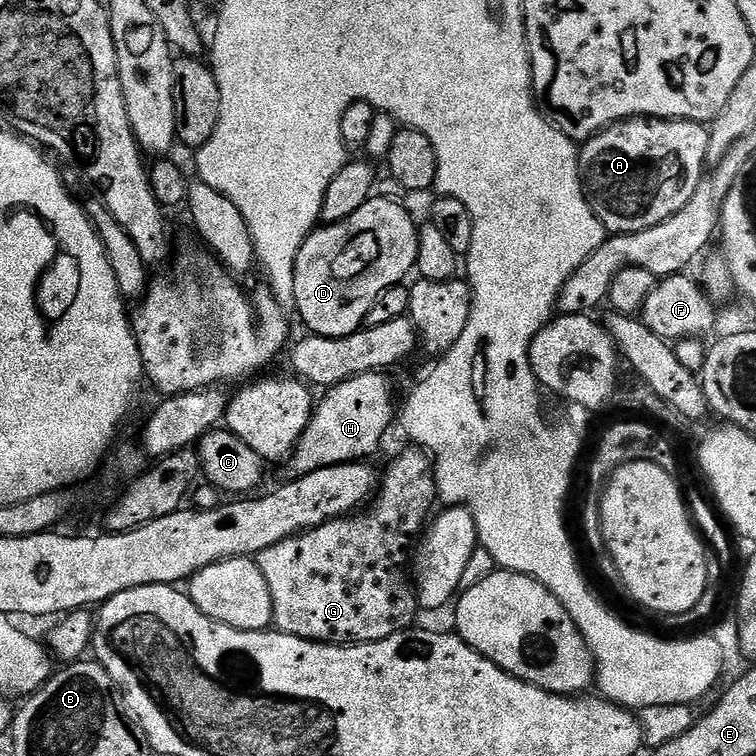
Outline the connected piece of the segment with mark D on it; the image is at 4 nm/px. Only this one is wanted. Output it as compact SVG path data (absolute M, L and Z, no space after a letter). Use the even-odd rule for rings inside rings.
M370 198L363 204L362 206L358 206L358 210L354 210L354 214L350 214L350 218L346 218L345 220L340 220L336 224L324 224L323 226L317 227L312 233L306 238L306 242L302 246L302 250L298 250L298 262L294 262L294 302L296 303L295 315L297 317L300 316L300 320L302 323L308 327L307 331L311 333L313 336L325 336L326 338L342 338L343 336L349 336L350 334L354 334L355 332L359 332L361 328L365 327L364 319L366 318L366 314L370 310L370 306L374 306L374 298L378 298L378 294L382 294L382 290L386 290L390 286L394 286L395 284L405 283L409 278L408 275L413 275L416 259L418 258L418 242L420 241L420 228L418 224L415 224L412 221L412 216L407 212L406 209L403 208L400 204L395 204L392 200L376 200L377 198Z

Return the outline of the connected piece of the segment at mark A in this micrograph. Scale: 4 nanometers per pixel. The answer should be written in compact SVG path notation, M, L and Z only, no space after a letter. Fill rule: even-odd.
M637 116L631 120L619 120L609 128L603 128L595 136L583 141L579 149L580 181L588 195L588 204L609 233L637 232L658 222L666 222L698 190L698 182L703 178L707 165L707 144L709 129L694 120L654 120Z

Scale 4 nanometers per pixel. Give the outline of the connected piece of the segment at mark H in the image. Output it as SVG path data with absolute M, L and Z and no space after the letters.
M367 372L335 384L321 395L324 396L321 400L319 397L318 403L312 409L310 422L286 464L293 477L372 458L368 456L379 450L392 419L395 416L397 419L398 416L396 396L392 393L392 384L386 377L384 372Z

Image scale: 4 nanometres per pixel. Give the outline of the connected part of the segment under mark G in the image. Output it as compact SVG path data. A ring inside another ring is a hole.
M408 446L408 449L401 456L396 456L389 462L388 469L382 472L382 479L379 481L370 503L363 510L357 511L351 516L341 516L339 520L326 522L322 526L312 528L299 536L286 538L282 542L259 552L258 563L262 570L262 578L266 578L266 586L270 586L272 619L275 627L279 631L303 640L315 640L318 644L369 644L411 629L413 627L412 619L415 618L416 612L418 613L418 605L414 580L410 575L410 557L413 555L414 545L417 543L418 537L425 531L426 521L429 519L428 511L431 510L432 503L435 505L437 500L436 473L432 470L431 456L419 446Z

